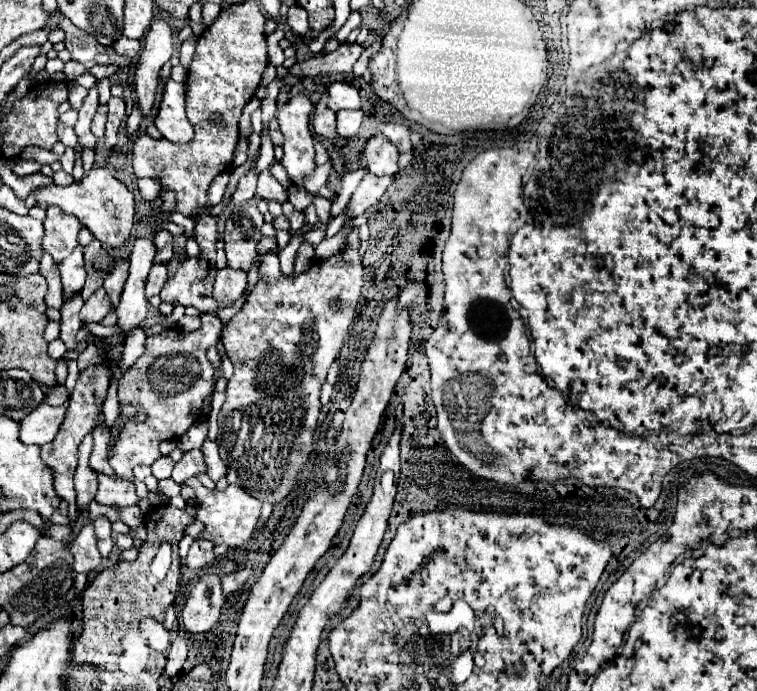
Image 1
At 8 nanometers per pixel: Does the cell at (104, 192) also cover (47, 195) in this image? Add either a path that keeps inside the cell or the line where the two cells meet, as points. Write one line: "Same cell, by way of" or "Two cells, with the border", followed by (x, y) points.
Same cell, by way of (97, 200)

